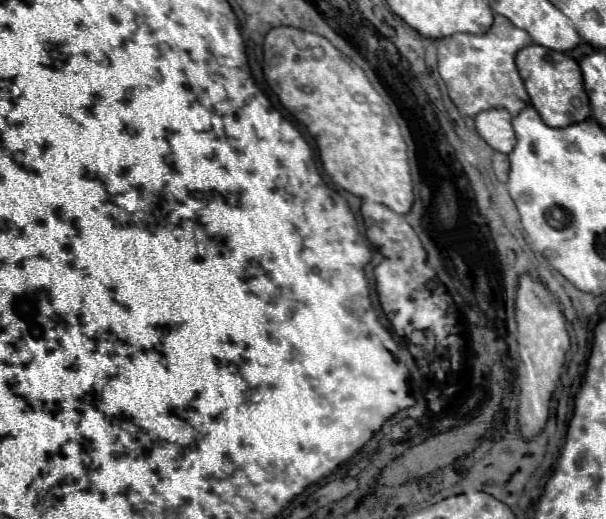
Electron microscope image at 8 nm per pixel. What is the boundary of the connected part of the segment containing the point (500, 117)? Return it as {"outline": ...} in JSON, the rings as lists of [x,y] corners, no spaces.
{"outline":[[[489,109],[475,117],[475,127],[489,147],[501,153],[511,153],[515,147],[515,133],[511,127],[511,115],[505,109]]]}

